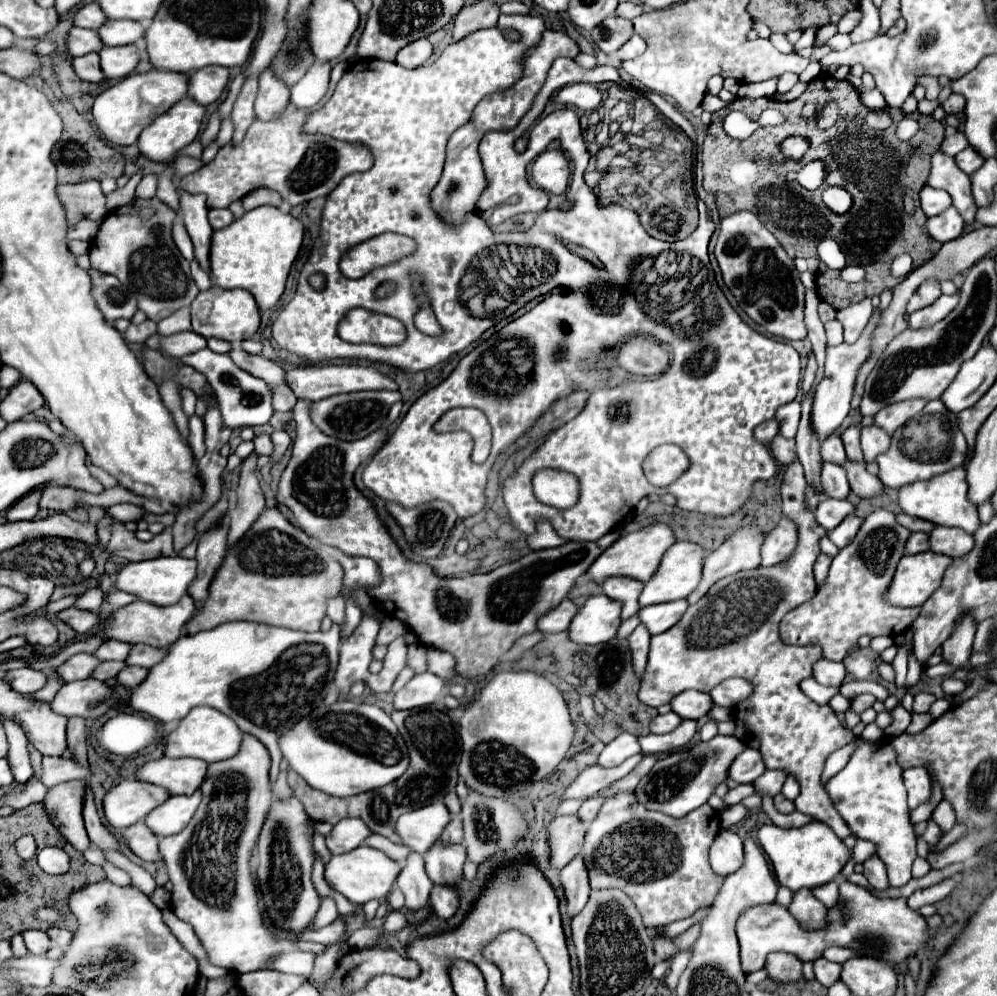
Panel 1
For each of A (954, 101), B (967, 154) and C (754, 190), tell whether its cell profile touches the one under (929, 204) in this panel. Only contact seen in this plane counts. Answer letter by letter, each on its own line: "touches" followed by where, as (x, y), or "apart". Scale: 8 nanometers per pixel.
A: apart
B: apart
C: touches (919, 202)

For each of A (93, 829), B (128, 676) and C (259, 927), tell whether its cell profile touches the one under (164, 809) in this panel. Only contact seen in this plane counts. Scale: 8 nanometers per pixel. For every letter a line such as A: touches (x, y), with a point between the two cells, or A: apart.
A: apart
B: apart
C: touches (189, 820)

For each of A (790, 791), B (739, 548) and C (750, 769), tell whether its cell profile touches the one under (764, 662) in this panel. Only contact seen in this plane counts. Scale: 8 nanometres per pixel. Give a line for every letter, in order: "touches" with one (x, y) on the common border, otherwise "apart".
A: touches (798, 782)
B: touches (720, 579)
C: touches (762, 758)

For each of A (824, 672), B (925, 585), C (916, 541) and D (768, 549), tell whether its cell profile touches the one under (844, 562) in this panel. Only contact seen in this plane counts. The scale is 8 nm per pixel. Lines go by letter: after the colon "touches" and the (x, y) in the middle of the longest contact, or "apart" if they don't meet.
A: touches (831, 660)
B: touches (889, 588)
C: touches (906, 542)
D: apart

